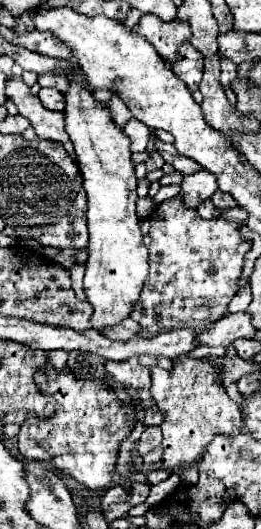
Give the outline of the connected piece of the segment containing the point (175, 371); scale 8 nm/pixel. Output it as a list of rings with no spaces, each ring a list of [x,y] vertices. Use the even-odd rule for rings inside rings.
[[[179,355],[173,359],[171,369],[151,367],[151,395],[157,407],[163,411],[163,459],[161,465],[167,471],[177,471],[189,463],[195,463],[205,451],[205,445],[213,441],[215,435],[235,435],[241,427],[241,413],[235,401],[229,399],[223,383],[223,369],[211,361],[195,359],[189,355]]]

